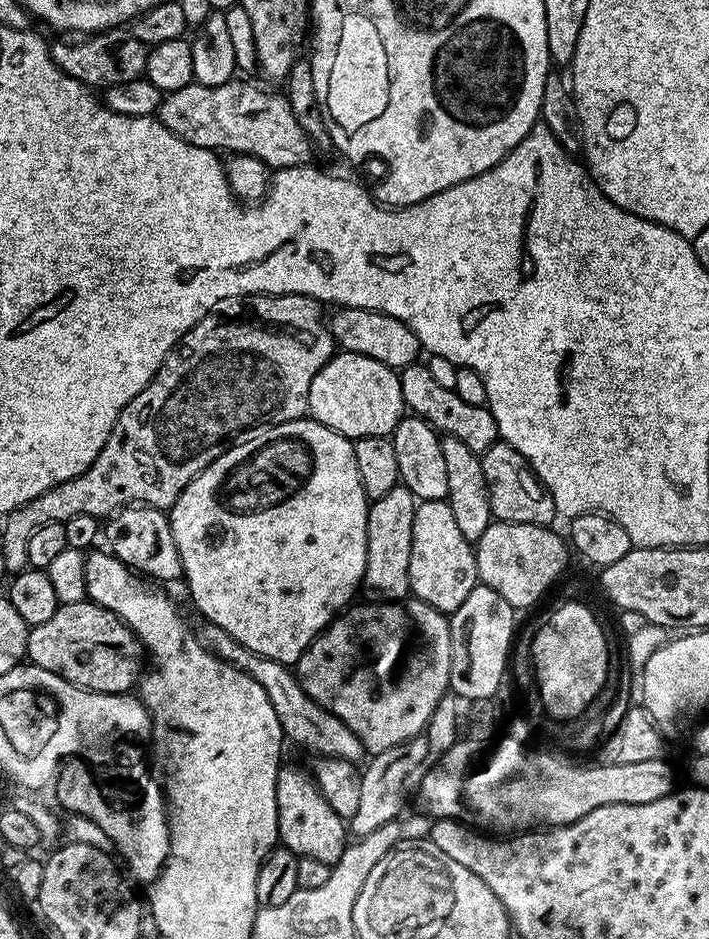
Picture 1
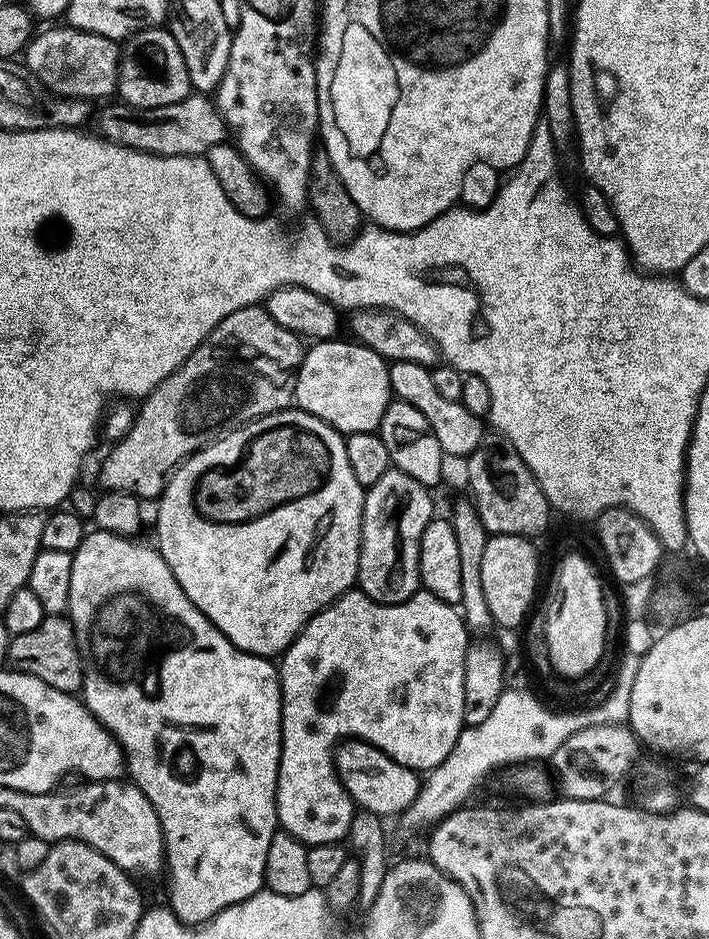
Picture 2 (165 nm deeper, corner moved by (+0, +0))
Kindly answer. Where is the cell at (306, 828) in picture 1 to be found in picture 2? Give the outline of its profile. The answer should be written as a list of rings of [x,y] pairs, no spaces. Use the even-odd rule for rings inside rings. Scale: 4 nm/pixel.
[[[349,590],[343,596],[338,597],[333,604],[326,605],[316,616],[311,616],[308,623],[296,636],[295,642],[286,649],[279,657],[278,671],[280,673],[280,769],[278,770],[278,778],[276,779],[276,818],[279,827],[283,831],[290,833],[294,838],[298,838],[304,845],[311,846],[313,844],[339,844],[345,839],[352,825],[352,820],[356,816],[357,809],[352,803],[350,794],[344,789],[344,783],[340,781],[340,775],[336,773],[336,762],[334,753],[336,745],[341,743],[345,738],[359,738],[364,740],[367,744],[372,744],[376,748],[383,748],[384,752],[390,758],[394,758],[394,762],[398,762],[402,766],[412,769],[417,774],[427,774],[432,769],[437,768],[440,763],[446,758],[446,754],[450,754],[450,750],[454,750],[454,742],[458,742],[460,732],[465,728],[464,714],[463,714],[463,686],[465,685],[465,671],[468,645],[470,643],[470,633],[467,624],[464,622],[464,617],[453,605],[442,602],[434,594],[423,590],[417,590],[409,600],[403,600],[401,604],[380,604],[376,600],[372,600],[365,592],[359,590]]]

